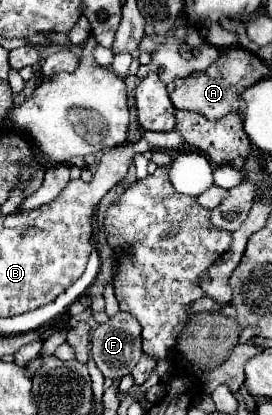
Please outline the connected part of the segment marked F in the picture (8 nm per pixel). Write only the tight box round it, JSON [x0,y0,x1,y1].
[92,312,142,378]

